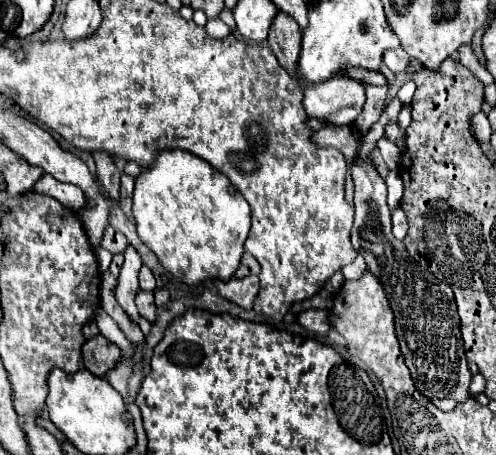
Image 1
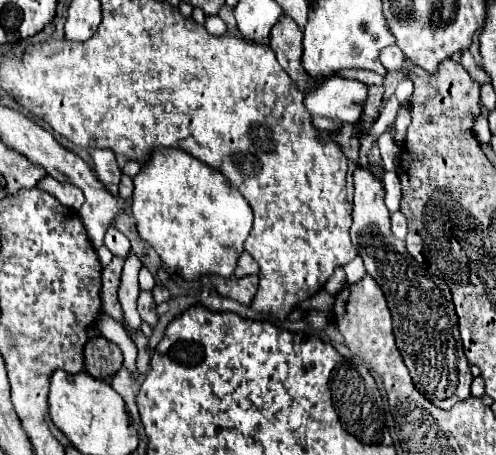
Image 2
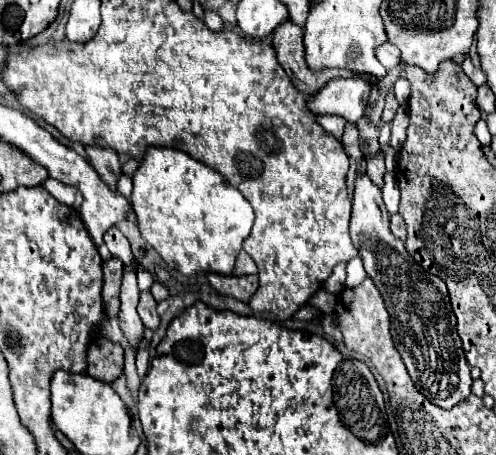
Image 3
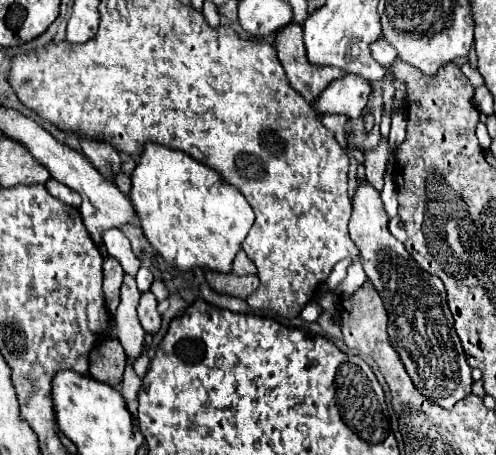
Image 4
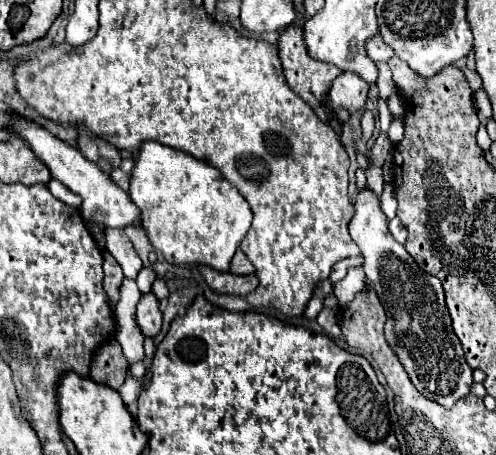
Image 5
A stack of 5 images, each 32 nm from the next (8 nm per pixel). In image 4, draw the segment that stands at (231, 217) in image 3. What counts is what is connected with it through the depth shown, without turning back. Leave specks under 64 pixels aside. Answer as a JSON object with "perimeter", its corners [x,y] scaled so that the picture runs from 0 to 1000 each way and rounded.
{"perimeter":[[[306,312],[290,321],[282,356],[278,356],[274,374],[266,378],[262,440],[274,457],[274,470],[278,470],[294,527],[310,541],[310,549],[343,585],[351,585],[367,598],[387,598],[395,589],[431,593],[431,598],[448,598],[448,602],[468,598],[472,563],[488,545],[488,532],[512,492],[512,466],[508,466],[500,440],[492,440],[484,418],[472,413],[468,404],[460,404],[431,369],[419,369],[415,360],[391,352],[387,343],[379,343],[367,330],[319,321]]]}

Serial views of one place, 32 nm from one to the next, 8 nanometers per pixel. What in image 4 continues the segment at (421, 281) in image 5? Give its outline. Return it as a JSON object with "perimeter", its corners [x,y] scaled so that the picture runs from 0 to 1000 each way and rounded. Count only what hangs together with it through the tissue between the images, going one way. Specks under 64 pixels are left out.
{"perimeter":[[[726,396],[714,426],[706,523],[726,549],[742,615],[774,659],[786,695],[782,734],[790,760],[806,778],[835,848],[883,892],[911,897],[923,879],[948,866],[952,826],[931,774],[931,752],[915,725],[915,695],[903,677],[899,633],[887,611],[855,598],[819,554],[815,536],[786,514],[782,470],[766,440],[766,422],[742,396]]]}

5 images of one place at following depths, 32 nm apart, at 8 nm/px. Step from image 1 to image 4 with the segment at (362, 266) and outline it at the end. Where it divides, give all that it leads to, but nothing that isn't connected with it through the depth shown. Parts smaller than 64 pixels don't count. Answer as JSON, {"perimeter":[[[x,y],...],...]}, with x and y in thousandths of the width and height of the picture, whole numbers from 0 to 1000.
{"perimeter":[[[718,567],[718,571],[702,585],[702,607],[698,607],[698,615],[685,624],[685,642],[690,642],[690,646],[710,646],[730,620],[738,620],[738,598],[730,593],[726,567]]]}

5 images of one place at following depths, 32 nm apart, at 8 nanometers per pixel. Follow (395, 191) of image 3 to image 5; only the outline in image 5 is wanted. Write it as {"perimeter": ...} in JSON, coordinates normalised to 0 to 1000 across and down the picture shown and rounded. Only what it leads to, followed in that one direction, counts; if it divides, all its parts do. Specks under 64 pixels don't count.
{"perimeter":[[[790,404],[774,409],[774,422],[766,431],[766,448],[770,448],[770,462],[782,475],[782,484],[790,484],[798,475],[798,426],[794,426],[794,409]]]}

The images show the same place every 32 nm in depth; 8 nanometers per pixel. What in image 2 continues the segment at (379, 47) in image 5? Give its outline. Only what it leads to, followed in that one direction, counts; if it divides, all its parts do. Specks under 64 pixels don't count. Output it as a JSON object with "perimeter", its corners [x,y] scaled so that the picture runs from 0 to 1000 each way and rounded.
{"perimeter":[[[802,101],[774,105],[774,114],[766,114],[766,132],[770,132],[774,149],[786,158],[806,158],[819,145],[819,123]]]}

